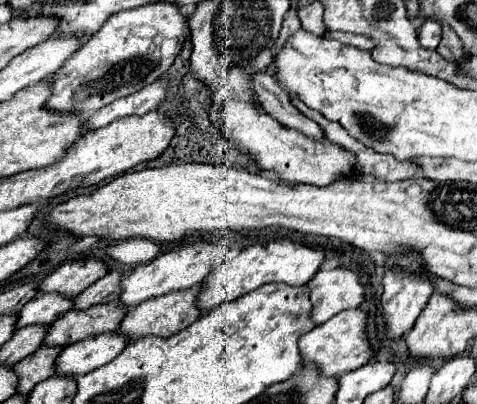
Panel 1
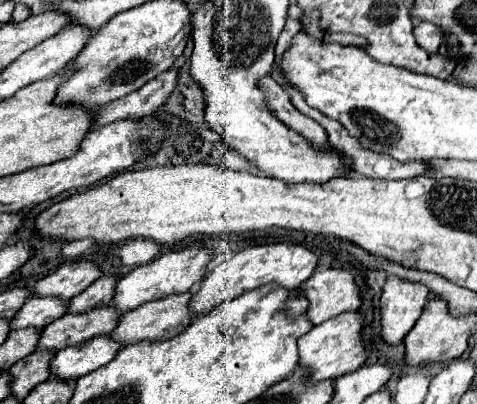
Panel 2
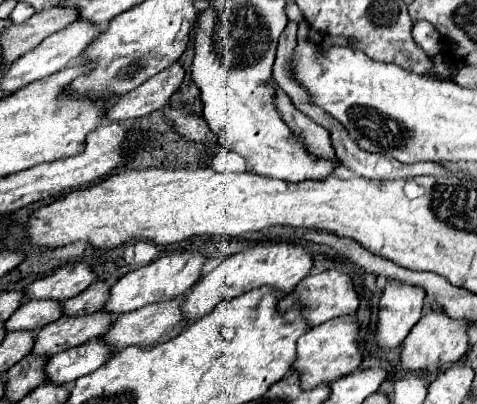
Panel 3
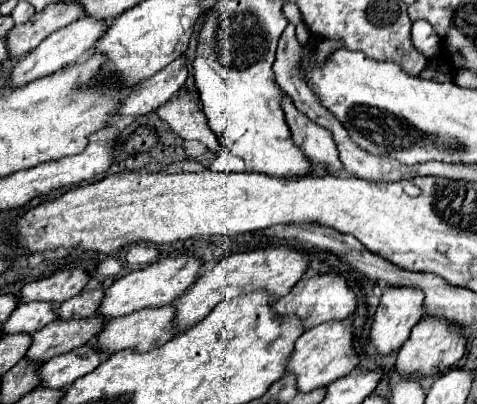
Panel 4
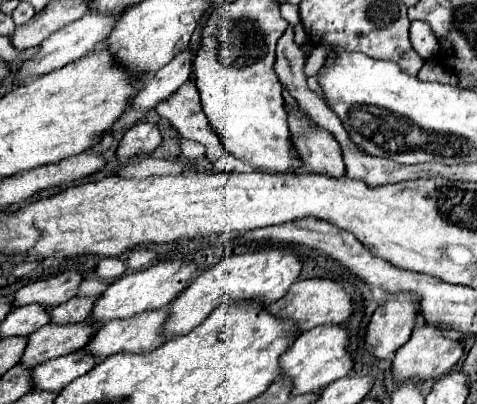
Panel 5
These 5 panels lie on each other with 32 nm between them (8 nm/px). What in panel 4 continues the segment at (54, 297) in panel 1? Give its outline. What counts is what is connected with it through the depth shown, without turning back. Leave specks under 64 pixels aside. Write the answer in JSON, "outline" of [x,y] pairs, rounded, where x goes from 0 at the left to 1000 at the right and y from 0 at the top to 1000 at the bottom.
{"outline":[[[101,748],[38,752],[38,762],[4,802],[4,827],[67,827],[117,787],[113,757]]]}

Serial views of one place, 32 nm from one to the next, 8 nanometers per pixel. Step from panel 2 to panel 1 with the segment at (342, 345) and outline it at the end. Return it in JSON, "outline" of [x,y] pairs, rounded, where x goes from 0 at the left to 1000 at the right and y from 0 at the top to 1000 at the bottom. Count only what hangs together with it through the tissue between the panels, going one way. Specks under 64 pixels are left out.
{"outline":[[[755,762],[721,767],[658,817],[642,822],[625,842],[625,856],[633,901],[658,901],[671,931],[717,931],[721,921],[738,921],[771,901],[780,886],[780,866],[767,842],[767,772]]]}

